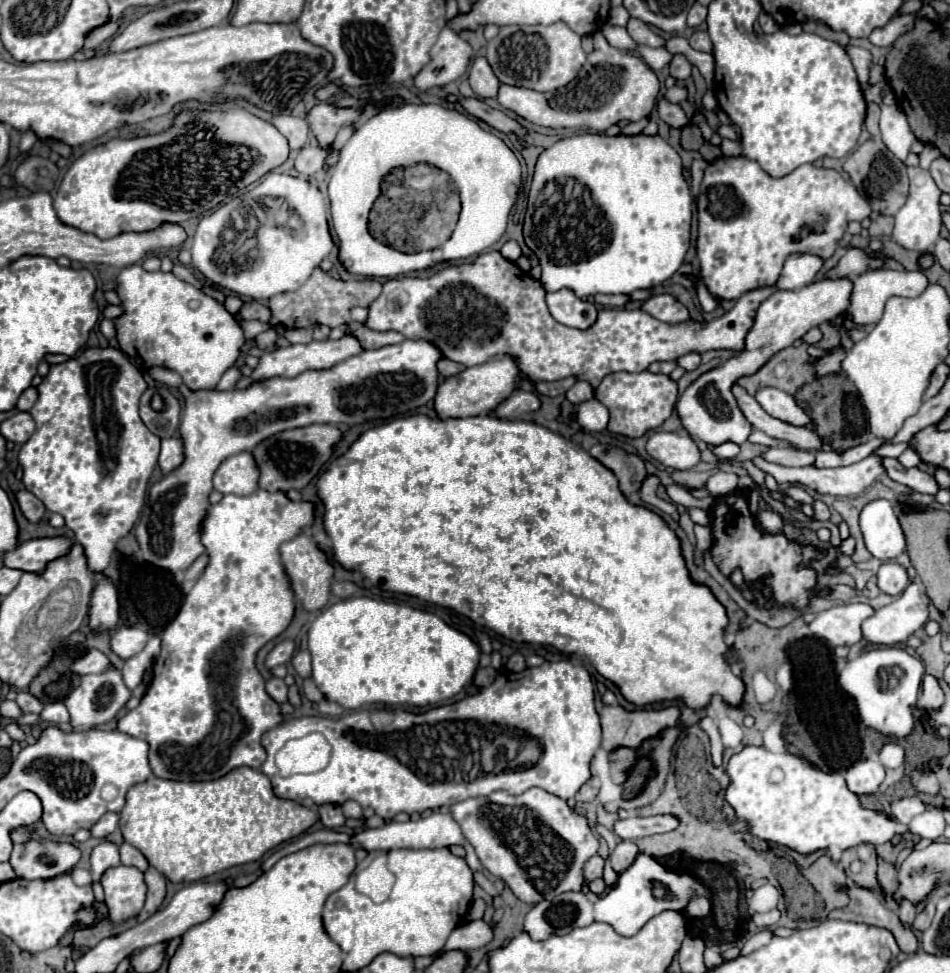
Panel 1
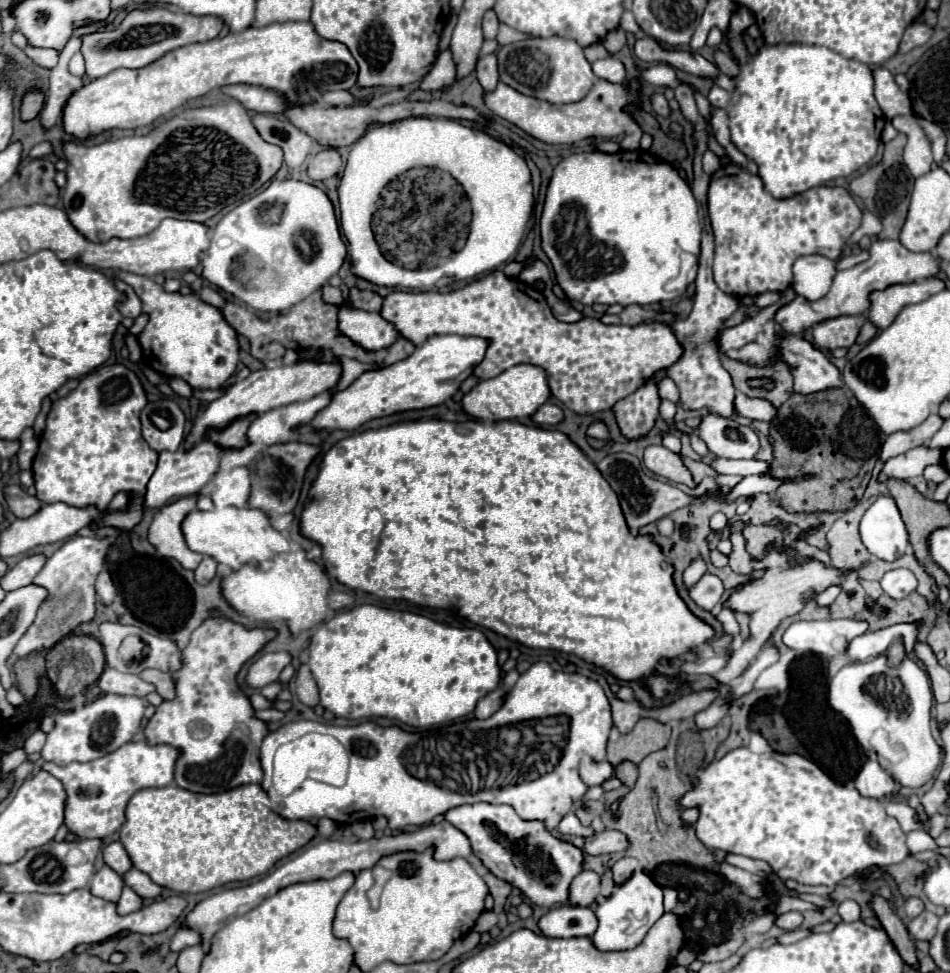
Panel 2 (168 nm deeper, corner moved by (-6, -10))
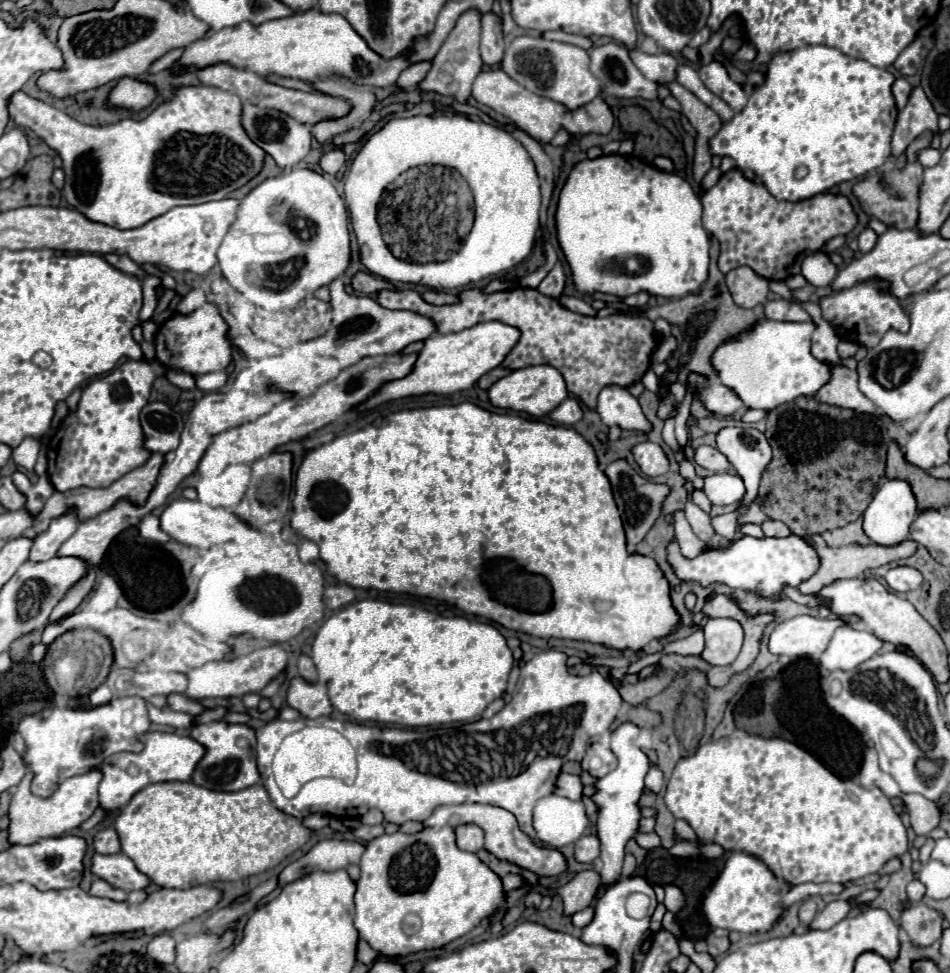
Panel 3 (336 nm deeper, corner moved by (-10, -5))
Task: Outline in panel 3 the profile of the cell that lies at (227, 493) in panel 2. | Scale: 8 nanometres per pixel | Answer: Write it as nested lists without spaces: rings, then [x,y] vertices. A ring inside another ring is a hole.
[[[230,465],[222,475],[210,479],[198,479],[196,493],[198,501],[208,503],[212,507],[236,507],[240,497],[244,497],[244,489],[250,481],[250,465]]]

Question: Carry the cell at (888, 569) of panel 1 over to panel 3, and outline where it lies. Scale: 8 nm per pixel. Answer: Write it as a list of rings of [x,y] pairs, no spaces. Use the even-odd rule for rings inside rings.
[[[894,567],[886,573],[886,583],[890,589],[898,593],[906,593],[912,589],[918,589],[922,583],[922,573],[916,571],[914,567]]]

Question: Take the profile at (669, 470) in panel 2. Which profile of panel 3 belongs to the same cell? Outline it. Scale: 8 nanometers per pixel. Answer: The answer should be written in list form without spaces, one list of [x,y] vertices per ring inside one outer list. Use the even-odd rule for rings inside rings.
[[[650,441],[638,443],[632,447],[632,455],[634,455],[634,461],[638,463],[640,471],[646,477],[658,477],[668,471],[668,465],[670,465],[668,457],[662,451],[662,447],[656,443],[650,443]]]

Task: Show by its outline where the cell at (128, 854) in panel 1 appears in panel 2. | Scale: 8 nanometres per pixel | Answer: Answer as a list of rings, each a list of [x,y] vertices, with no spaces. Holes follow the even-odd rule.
[[[112,842],[104,848],[104,862],[116,870],[120,876],[126,874],[130,868],[132,868],[132,862],[130,862],[130,856],[126,854],[124,846],[120,842]]]

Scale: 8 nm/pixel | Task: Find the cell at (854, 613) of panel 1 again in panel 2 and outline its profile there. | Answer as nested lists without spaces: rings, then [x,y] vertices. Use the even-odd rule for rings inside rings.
[[[826,618],[812,622],[794,622],[782,642],[796,652],[814,652],[826,658],[842,656],[848,650],[848,642],[868,630],[868,622],[856,618]]]

